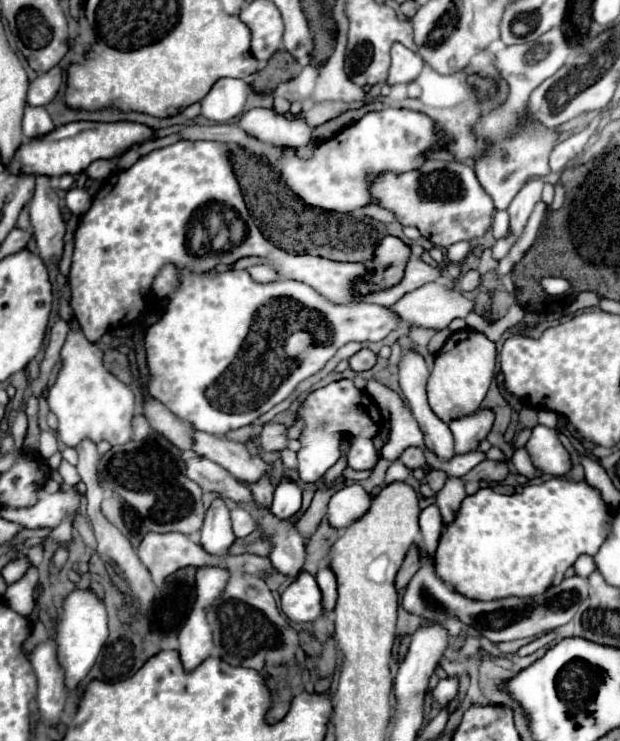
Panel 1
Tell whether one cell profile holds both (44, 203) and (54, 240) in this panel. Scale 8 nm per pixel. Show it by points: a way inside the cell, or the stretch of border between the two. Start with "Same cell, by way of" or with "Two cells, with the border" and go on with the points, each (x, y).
Same cell, by way of (57, 238)

